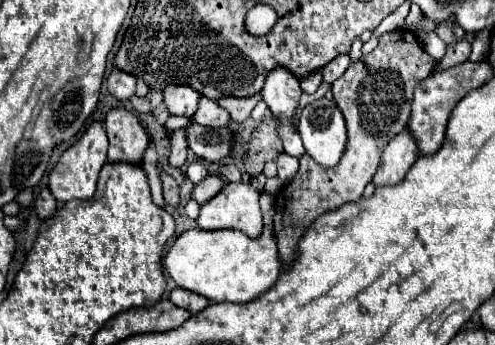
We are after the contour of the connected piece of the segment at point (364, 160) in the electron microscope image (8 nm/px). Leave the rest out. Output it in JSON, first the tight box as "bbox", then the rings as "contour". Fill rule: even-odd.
{"bbox":[274,29,434,267],"contour":[[[398,29],[384,33],[378,41],[378,47],[370,55],[352,63],[352,67],[348,67],[348,71],[332,83],[334,101],[346,119],[348,147],[340,163],[332,169],[320,167],[310,155],[304,155],[292,183],[284,185],[276,195],[274,233],[278,239],[278,253],[286,263],[284,267],[288,267],[294,259],[300,233],[304,233],[316,217],[362,197],[364,187],[372,181],[378,169],[384,147],[406,127],[414,89],[430,75],[432,67],[434,61],[422,49],[418,37],[412,31]]]}

